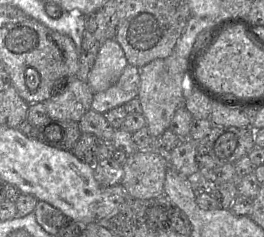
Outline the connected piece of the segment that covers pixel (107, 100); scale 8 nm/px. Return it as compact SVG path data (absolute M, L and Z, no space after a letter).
M127 65L118 81L105 91L94 93L91 109L106 113L107 111L125 105L138 97L140 88L140 68Z

